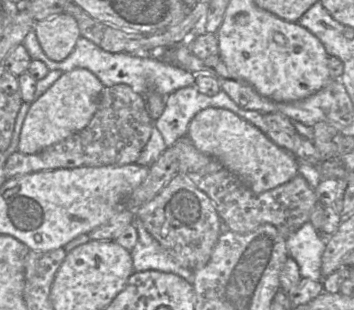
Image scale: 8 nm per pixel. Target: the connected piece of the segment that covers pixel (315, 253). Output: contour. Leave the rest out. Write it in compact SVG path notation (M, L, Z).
M308 221L286 239L289 257L298 264L302 278L323 280L321 262L326 238Z

